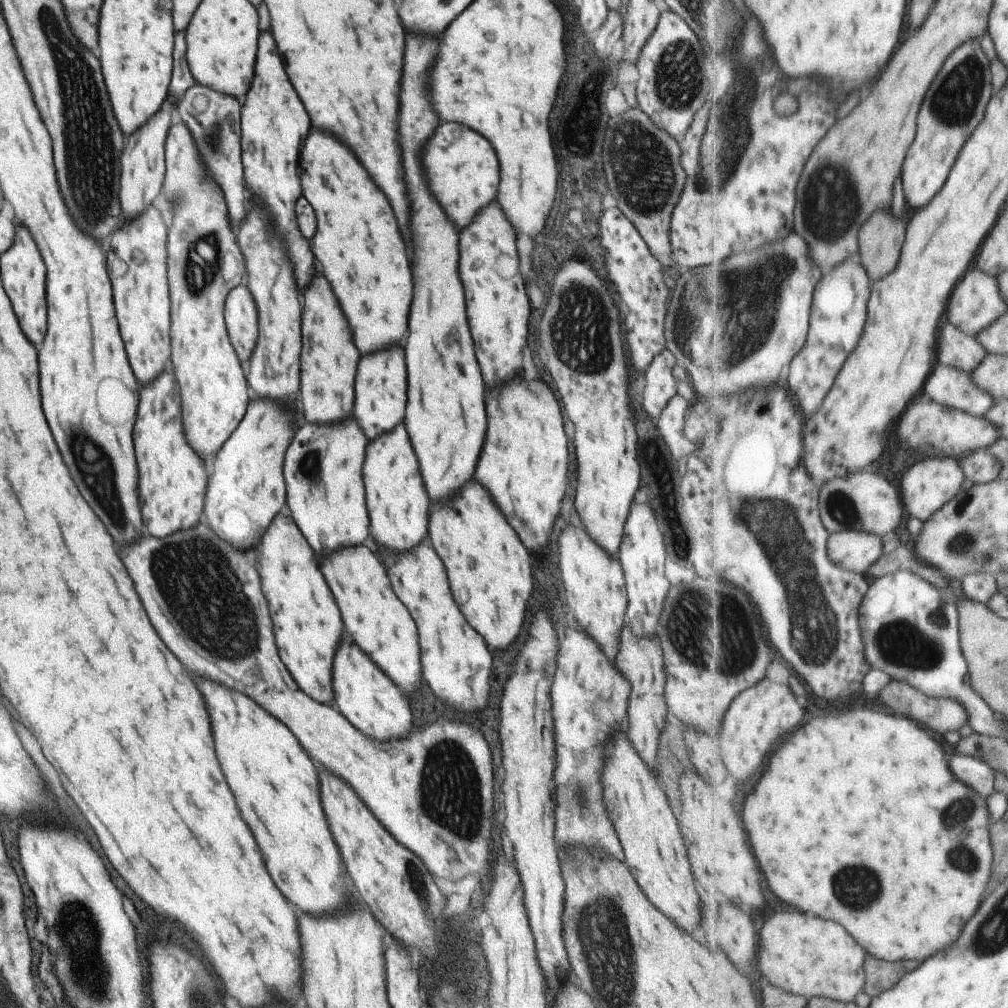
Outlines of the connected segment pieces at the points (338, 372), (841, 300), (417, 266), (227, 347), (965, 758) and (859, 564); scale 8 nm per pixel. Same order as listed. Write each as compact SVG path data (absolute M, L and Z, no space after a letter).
M313 278L301 296L300 311L300 388L297 406L309 424L335 424L353 412L353 374L357 350L351 342L345 318L329 290L325 278Z
M859 255L824 271L823 280L816 290L813 302L807 345L790 364L787 382L787 387L793 391L799 408L803 408L803 412L809 416L819 412L823 400L837 382L837 374L841 374L847 356L859 344L867 322L867 304L871 298L872 284L871 276L862 266Z
M405 34L401 108L397 120L407 196L413 206L409 218L413 246L413 300L403 344L407 368L407 406L403 424L413 452L417 454L419 474L427 498L433 504L453 498L471 480L485 438L483 382L479 376L479 366L473 358L473 344L467 332L463 310L463 292L457 280L457 234L425 188L419 162L421 144L437 126L437 118L427 102L425 92L429 68L427 62L433 60L437 48L438 38L415 38Z
M182 122L173 124L167 130L164 141L164 178L161 188L172 214L171 226L166 230L166 278L169 282L168 298L171 300L169 365L178 387L181 425L186 444L201 461L204 461L207 456L216 454L233 430L237 429L249 402L245 374L230 344L221 312L223 300L229 290L241 282L244 258L233 242L231 226L227 226L228 219L225 216L225 204L221 192L213 179L204 174L204 167L192 136Z
M953 754L950 756L951 771L969 787L988 797L995 792L995 770L984 759L970 755Z
M850 529L833 533L829 540L829 553L832 560L844 570L864 573L883 554L883 540L880 537L874 533Z

